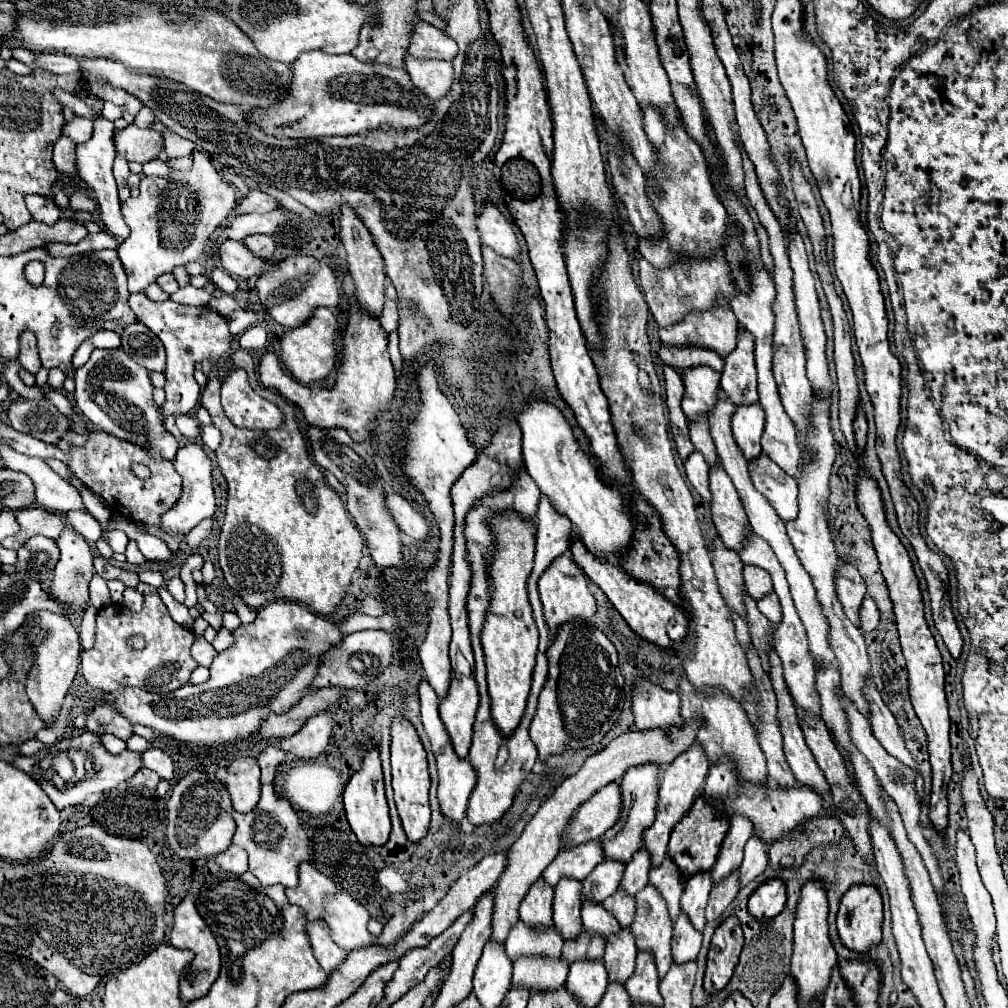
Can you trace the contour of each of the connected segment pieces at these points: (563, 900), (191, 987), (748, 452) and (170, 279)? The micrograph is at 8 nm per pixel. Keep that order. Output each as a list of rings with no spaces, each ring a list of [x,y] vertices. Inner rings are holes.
[[[564,880],[554,890],[554,926],[560,932],[562,940],[576,940],[582,932],[580,922],[580,882]]]
[[[184,898],[176,910],[174,910],[174,926],[170,932],[170,944],[174,948],[182,948],[182,950],[192,950],[196,956],[190,962],[190,966],[186,968],[182,980],[180,980],[180,996],[184,1002],[192,1002],[202,998],[204,994],[208,994],[210,986],[214,984],[214,980],[218,978],[218,970],[220,970],[220,952],[218,952],[218,944],[216,938],[212,936],[212,930],[208,928],[208,924],[204,922],[204,918],[198,914],[196,904],[190,898]]]
[[[740,406],[732,416],[732,434],[746,460],[756,460],[762,454],[760,436],[764,430],[764,410],[760,406]]]
[[[172,272],[164,274],[162,278],[158,278],[158,284],[160,284],[160,288],[162,288],[164,292],[168,292],[168,294],[174,294],[174,292],[178,290],[178,282],[176,282],[176,278],[174,278]]]

